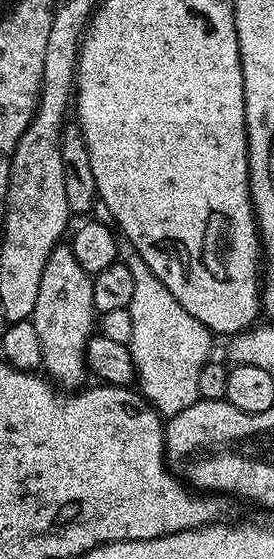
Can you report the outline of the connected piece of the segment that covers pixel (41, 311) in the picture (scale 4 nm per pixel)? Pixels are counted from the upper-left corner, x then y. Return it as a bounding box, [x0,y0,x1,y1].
[32,246,96,389]

